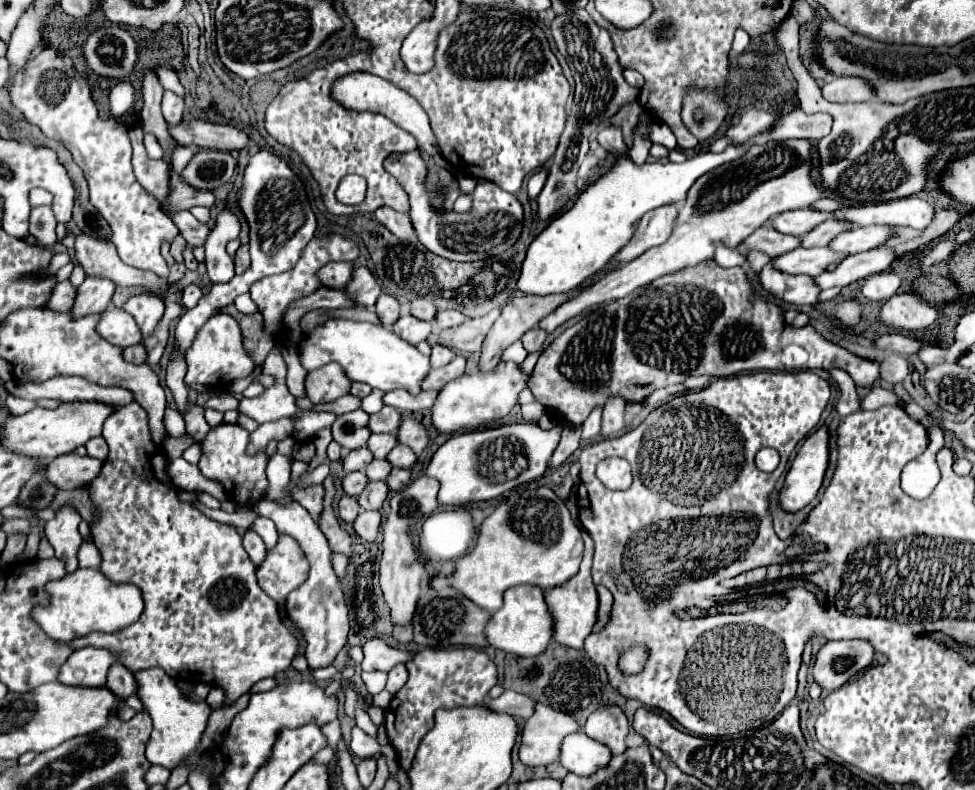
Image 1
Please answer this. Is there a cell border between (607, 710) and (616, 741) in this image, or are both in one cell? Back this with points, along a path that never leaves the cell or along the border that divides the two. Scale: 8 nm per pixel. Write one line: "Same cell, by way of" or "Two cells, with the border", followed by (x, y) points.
Same cell, by way of (610, 727)

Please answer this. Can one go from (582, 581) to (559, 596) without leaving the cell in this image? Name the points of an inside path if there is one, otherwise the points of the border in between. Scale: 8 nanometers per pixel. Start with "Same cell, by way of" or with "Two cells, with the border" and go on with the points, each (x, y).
Same cell, by way of (570, 589)

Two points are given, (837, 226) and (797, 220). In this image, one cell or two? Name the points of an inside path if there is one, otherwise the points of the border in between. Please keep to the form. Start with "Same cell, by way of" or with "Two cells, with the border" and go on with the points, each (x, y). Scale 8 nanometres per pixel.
Two cells, with the border (801, 238), (806, 233), (810, 233), (820, 223), (833, 218), (834, 215)

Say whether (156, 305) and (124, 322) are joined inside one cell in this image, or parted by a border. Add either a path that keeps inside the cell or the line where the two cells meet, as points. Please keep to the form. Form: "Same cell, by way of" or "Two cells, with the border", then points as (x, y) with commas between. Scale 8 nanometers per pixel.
Two cells, with the border (123, 308), (128, 313), (131, 313), (132, 317), (134, 317), (134, 319), (136, 320), (136, 323), (140, 328), (143, 340)

